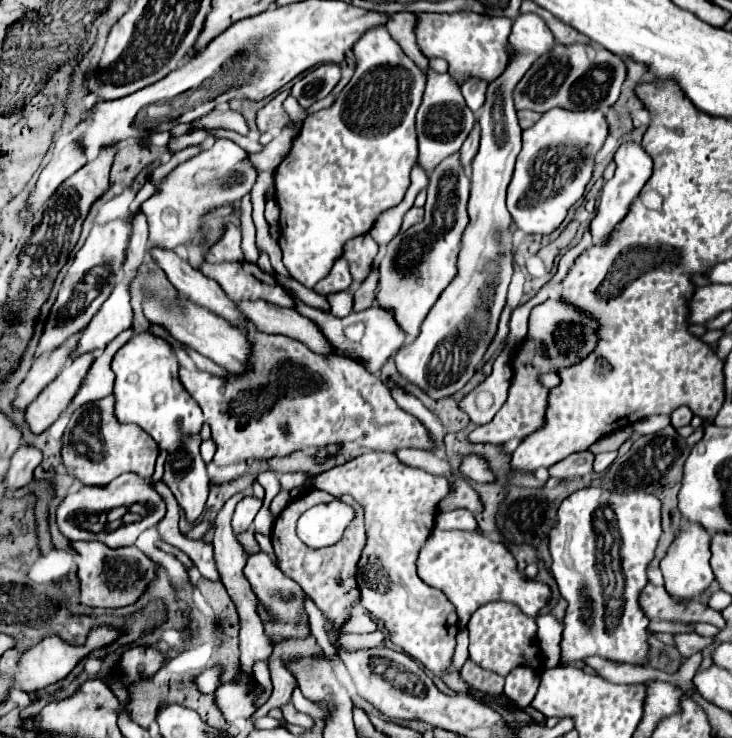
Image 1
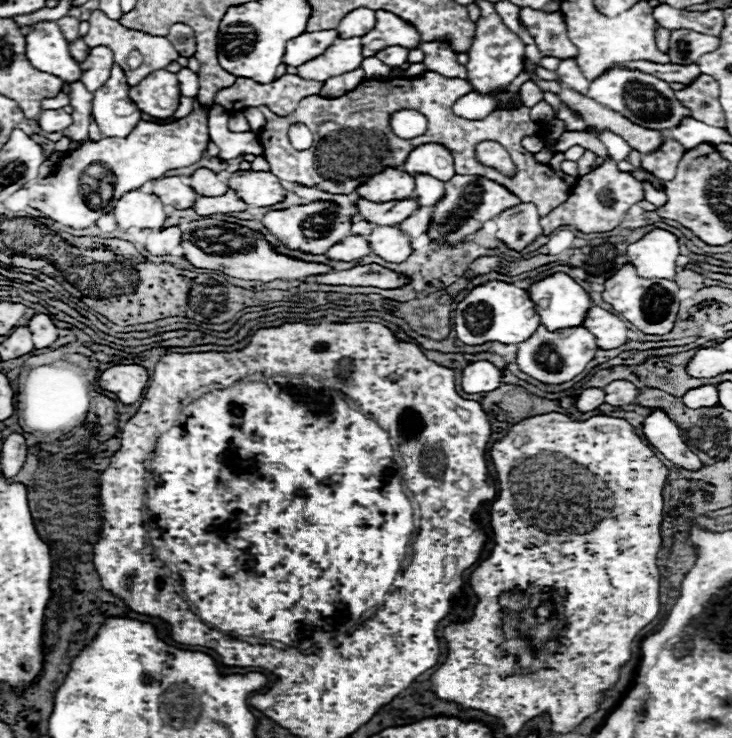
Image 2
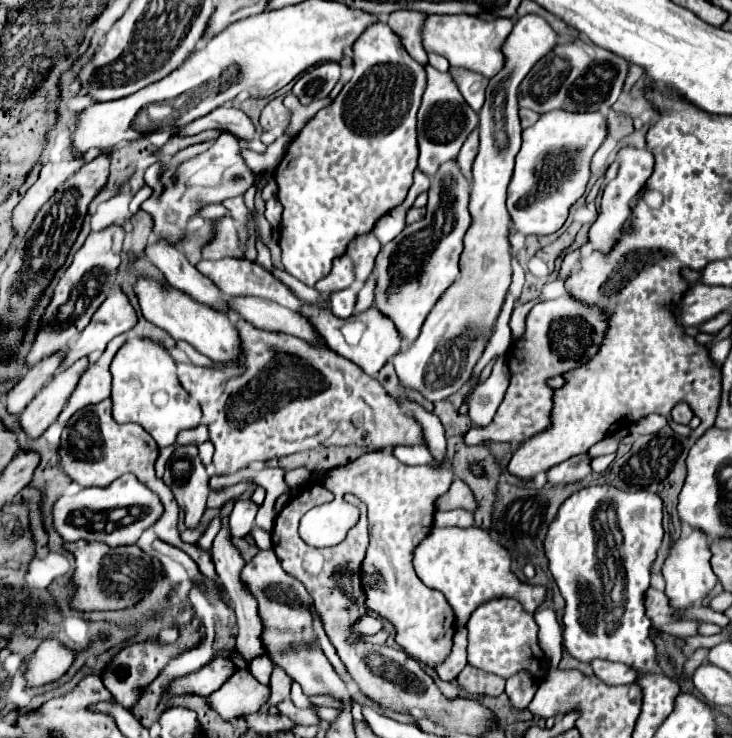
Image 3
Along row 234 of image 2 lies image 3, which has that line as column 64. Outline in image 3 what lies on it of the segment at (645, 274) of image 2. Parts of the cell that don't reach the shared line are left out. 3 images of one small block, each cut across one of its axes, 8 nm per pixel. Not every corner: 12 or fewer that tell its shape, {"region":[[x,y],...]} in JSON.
{"region":[[58,638],[28,656],[26,686],[62,678],[76,658]]}

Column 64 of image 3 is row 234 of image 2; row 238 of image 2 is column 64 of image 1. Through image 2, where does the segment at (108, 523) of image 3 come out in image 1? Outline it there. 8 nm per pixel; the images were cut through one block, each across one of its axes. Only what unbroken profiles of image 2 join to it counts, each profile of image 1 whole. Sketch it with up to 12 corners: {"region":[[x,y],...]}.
{"region":[[134,472],[84,486],[56,510],[72,542],[132,546],[166,514],[154,482]]}

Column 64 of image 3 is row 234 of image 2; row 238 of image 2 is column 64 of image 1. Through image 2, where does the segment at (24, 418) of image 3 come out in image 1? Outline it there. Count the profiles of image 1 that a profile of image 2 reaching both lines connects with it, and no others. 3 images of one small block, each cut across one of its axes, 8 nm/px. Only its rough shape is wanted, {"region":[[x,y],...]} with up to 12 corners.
{"region":[[92,352],[76,356],[26,408],[34,434],[52,426],[86,378]]}

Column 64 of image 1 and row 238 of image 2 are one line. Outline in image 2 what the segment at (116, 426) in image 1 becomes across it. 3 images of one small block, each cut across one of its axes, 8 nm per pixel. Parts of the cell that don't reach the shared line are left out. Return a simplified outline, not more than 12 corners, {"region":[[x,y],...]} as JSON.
{"region":[[452,176],[428,236],[458,244],[520,200],[482,176]]}

